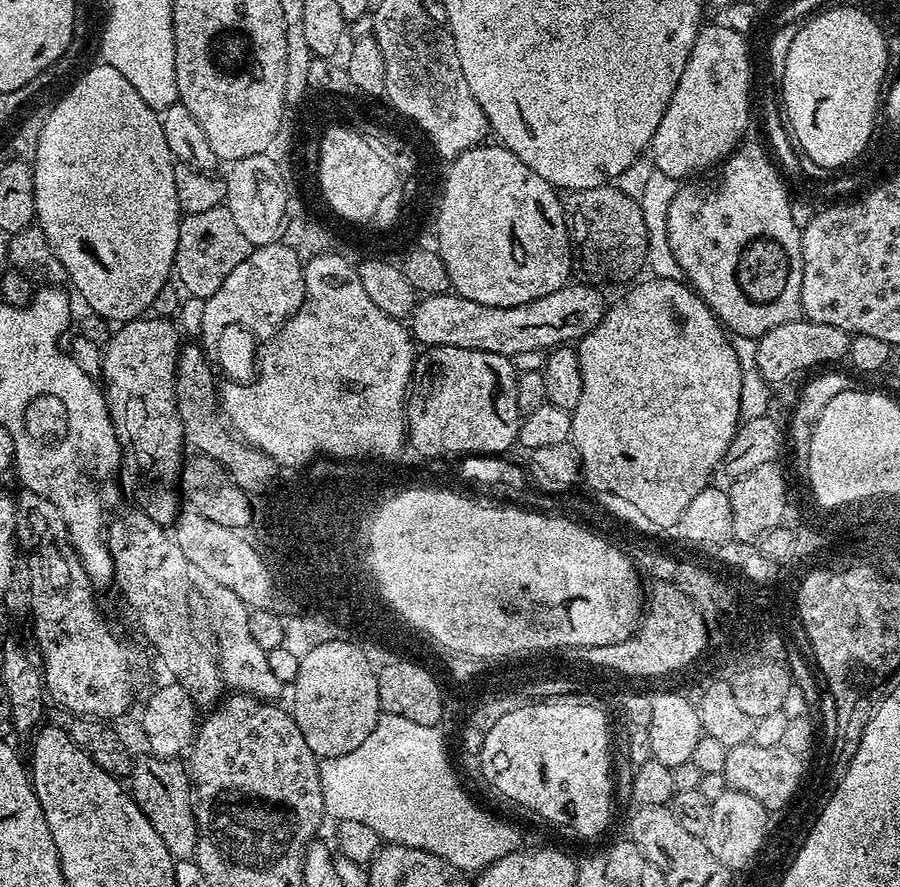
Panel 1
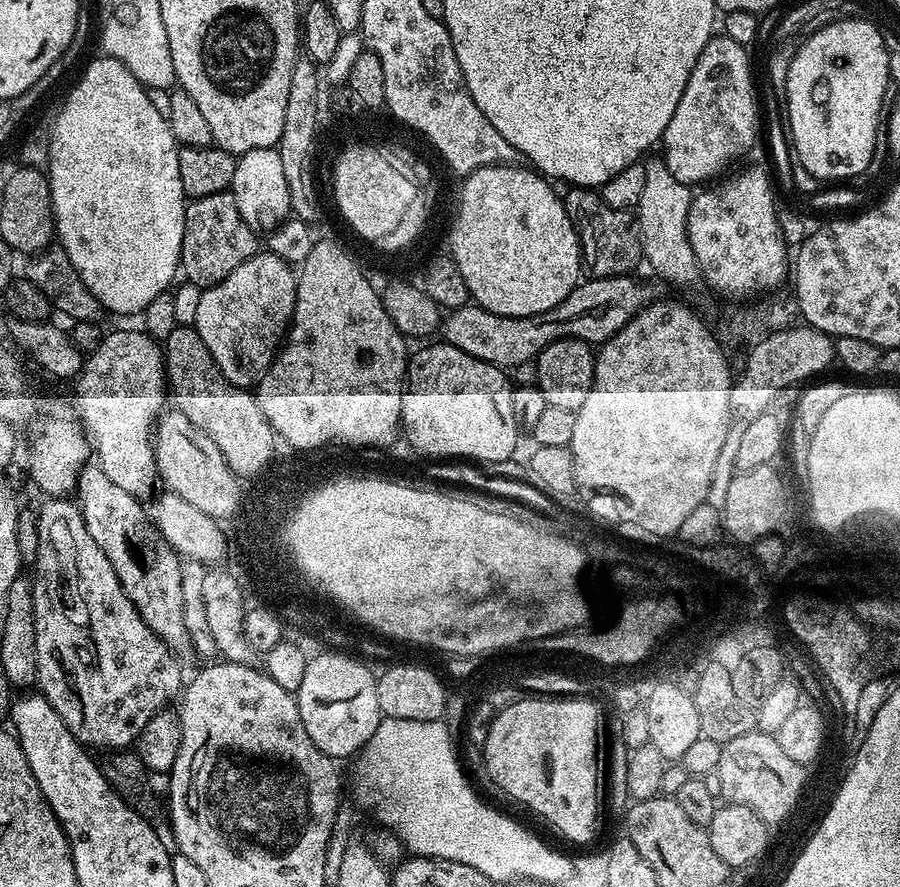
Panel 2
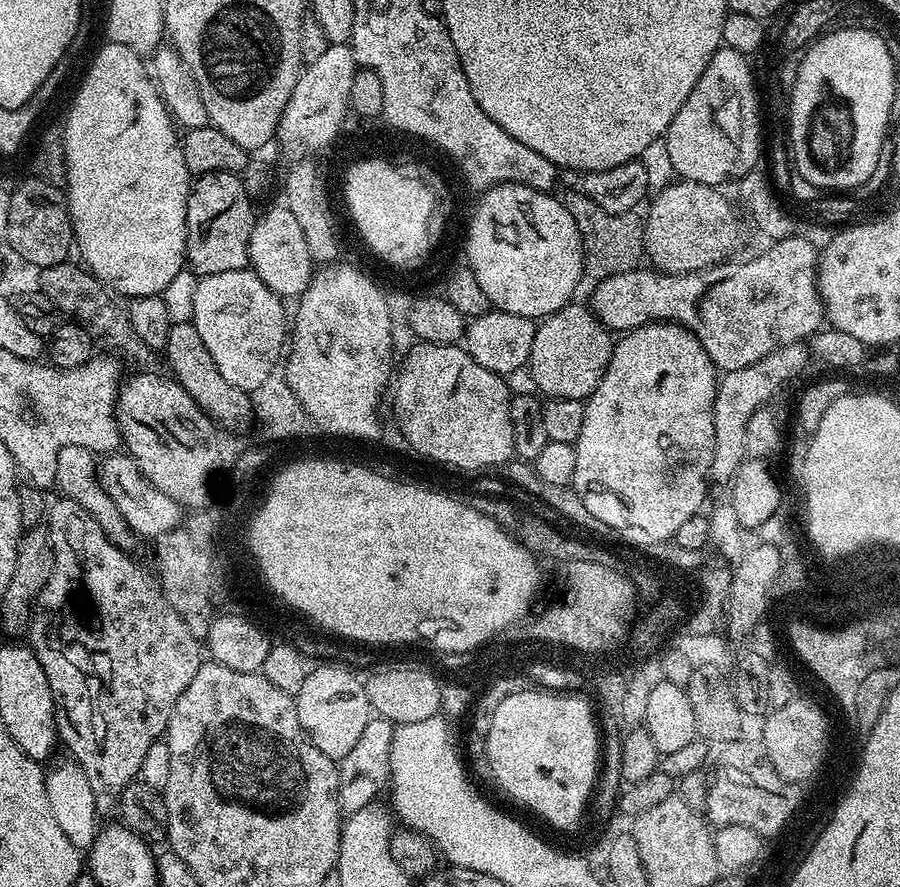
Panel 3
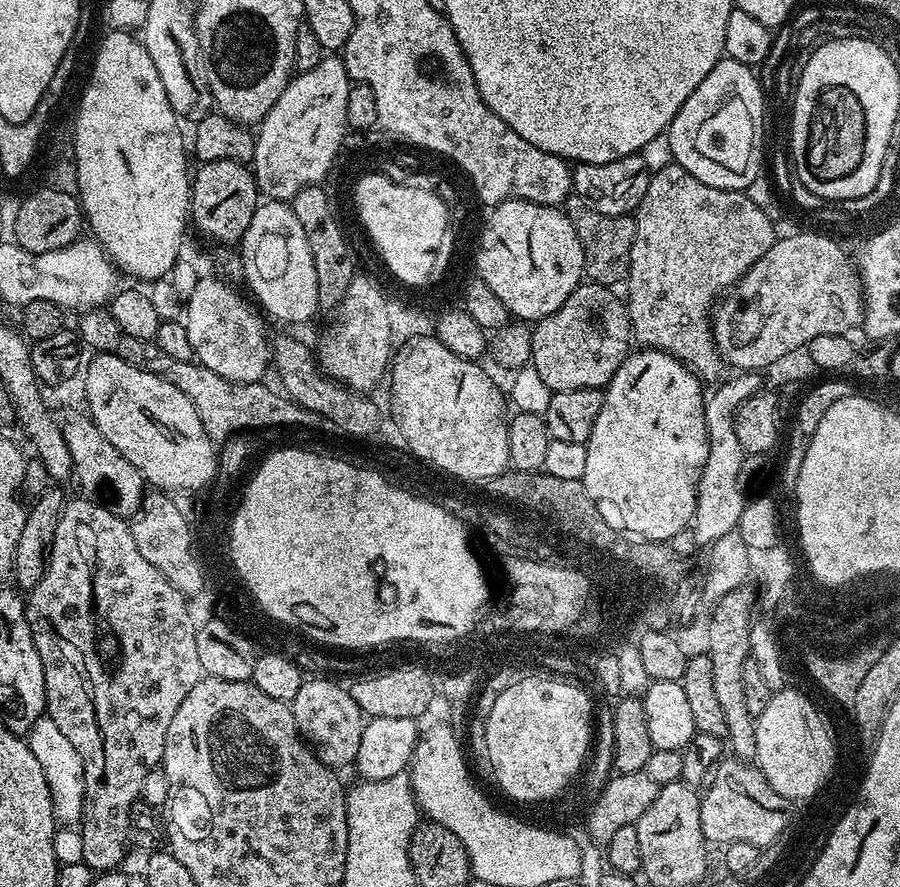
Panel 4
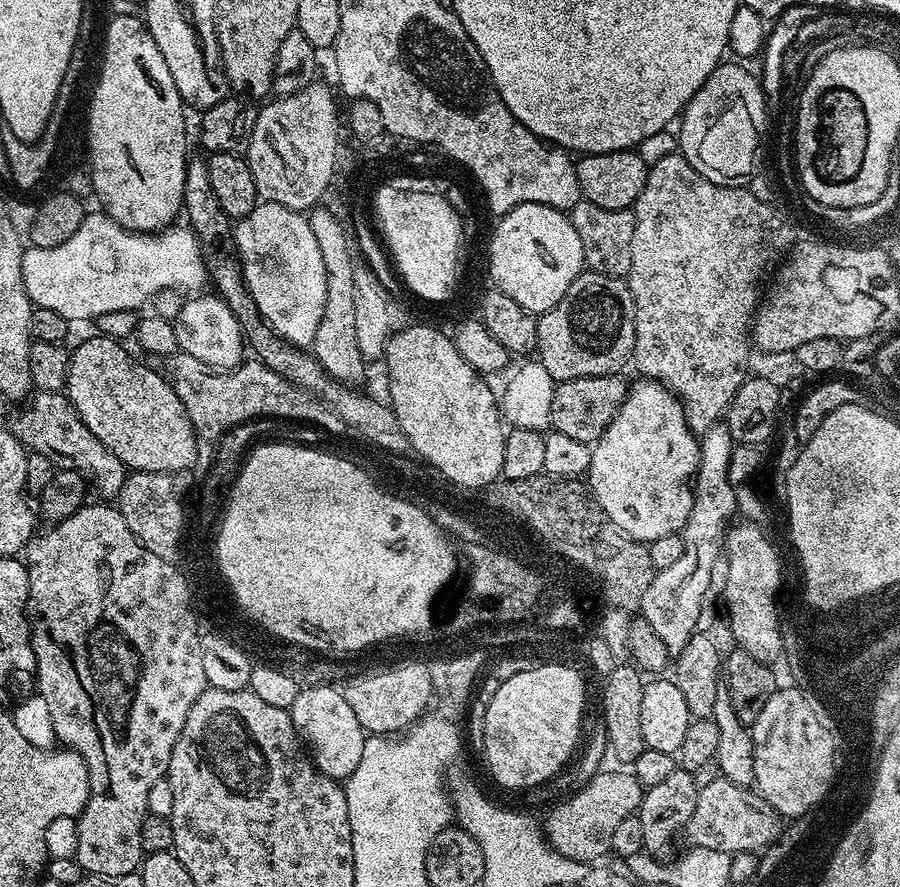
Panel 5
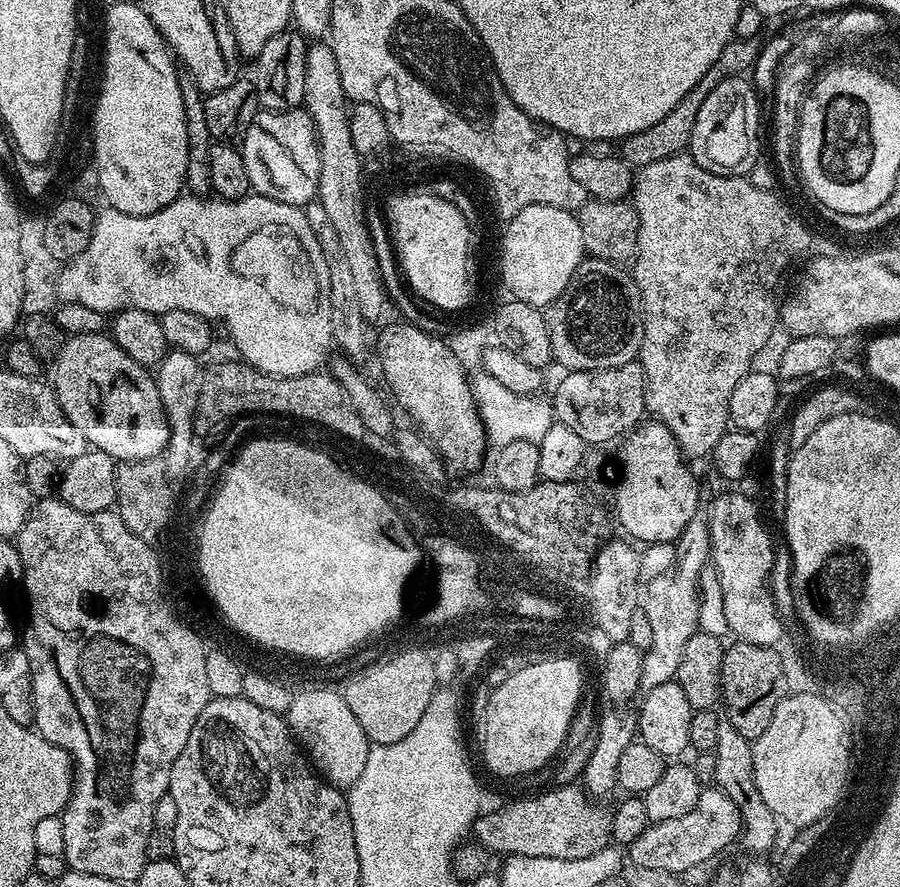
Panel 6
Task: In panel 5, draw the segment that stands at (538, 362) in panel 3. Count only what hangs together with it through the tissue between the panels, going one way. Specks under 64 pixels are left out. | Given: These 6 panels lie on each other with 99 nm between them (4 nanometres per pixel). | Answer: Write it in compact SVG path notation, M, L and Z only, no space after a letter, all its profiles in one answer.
M591 270L580 273L578 278L566 290L562 302L549 312L539 313L536 321L536 351L540 364L546 366L550 378L557 382L591 376L614 376L620 367L631 361L636 341L636 307L634 298L628 289L627 279L618 276L598 274Z

